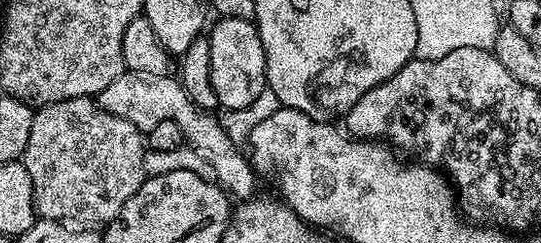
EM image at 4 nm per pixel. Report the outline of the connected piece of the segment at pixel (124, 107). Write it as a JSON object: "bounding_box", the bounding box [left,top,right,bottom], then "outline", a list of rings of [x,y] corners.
{"bounding_box":[96,72,256,200],"outline":[[[124,72],[108,84],[96,96],[96,101],[103,110],[107,110],[117,118],[127,118],[140,131],[148,131],[156,128],[164,120],[176,120],[180,132],[186,137],[185,145],[195,150],[212,168],[214,178],[227,195],[238,200],[255,197],[254,178],[256,171],[250,164],[250,159],[245,153],[238,151],[238,146],[233,142],[231,131],[226,130],[214,119],[215,115],[209,110],[201,110],[184,92],[182,83],[177,77],[148,76],[147,74],[132,74]]]}

